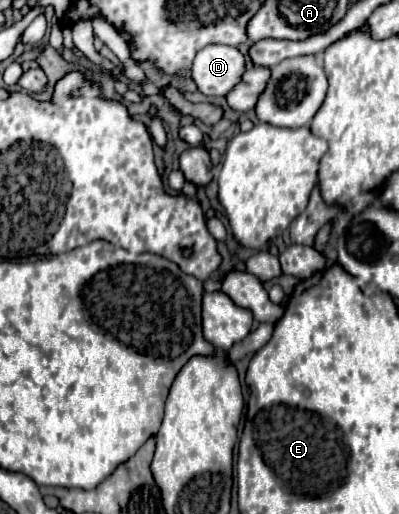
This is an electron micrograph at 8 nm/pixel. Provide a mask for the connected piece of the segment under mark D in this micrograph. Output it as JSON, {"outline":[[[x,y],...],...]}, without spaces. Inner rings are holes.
{"outline":[[[222,44],[204,46],[192,62],[192,80],[206,96],[224,96],[244,72],[244,56]]]}

